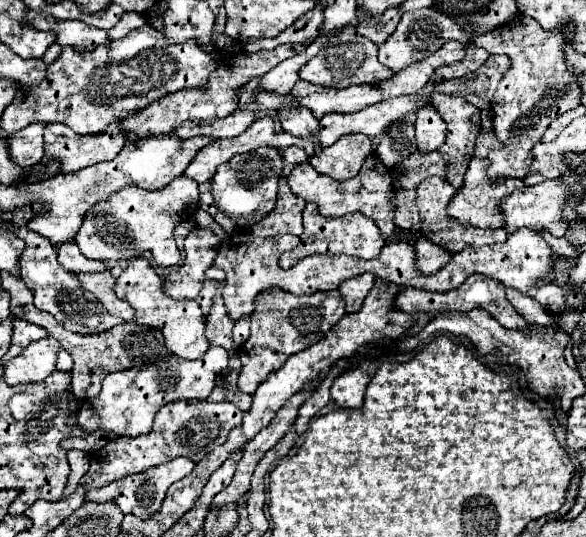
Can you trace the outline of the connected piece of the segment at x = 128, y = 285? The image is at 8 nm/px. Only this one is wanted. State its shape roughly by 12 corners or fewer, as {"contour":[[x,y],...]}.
{"contour":[[136,258],[116,280],[136,322],[160,328],[172,354],[208,350],[196,300],[164,294],[162,278]]}

